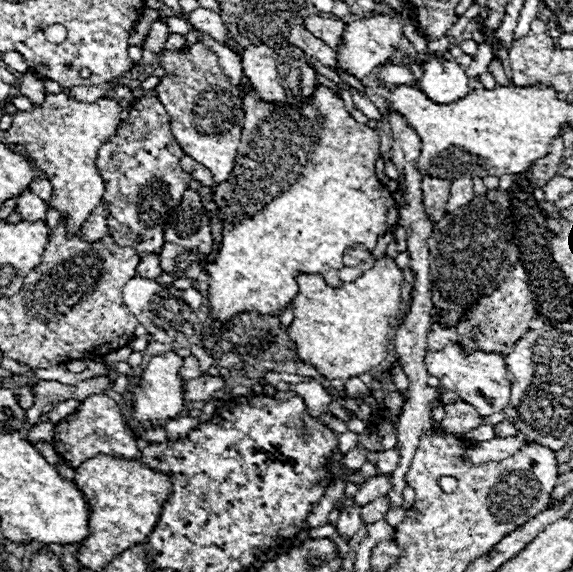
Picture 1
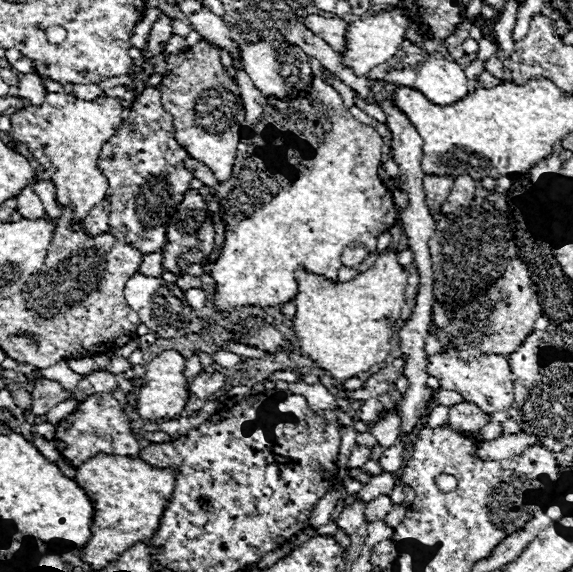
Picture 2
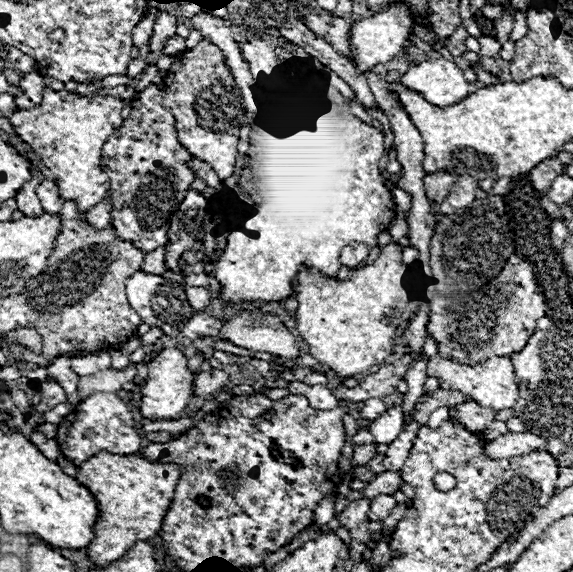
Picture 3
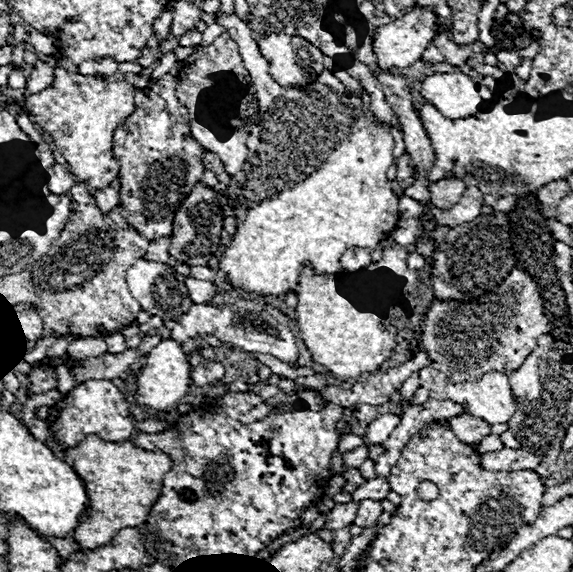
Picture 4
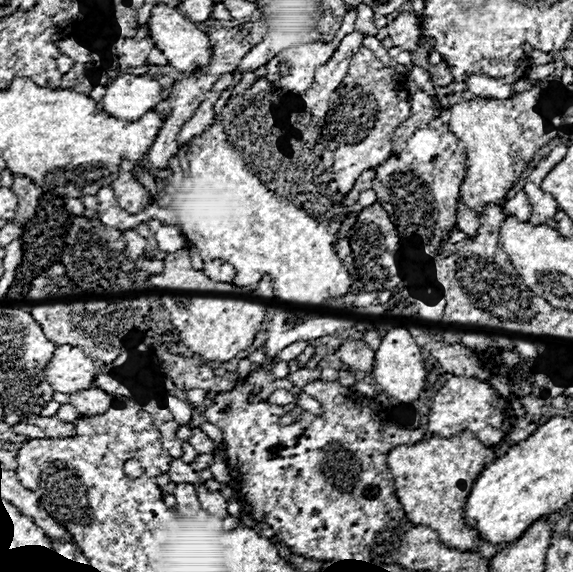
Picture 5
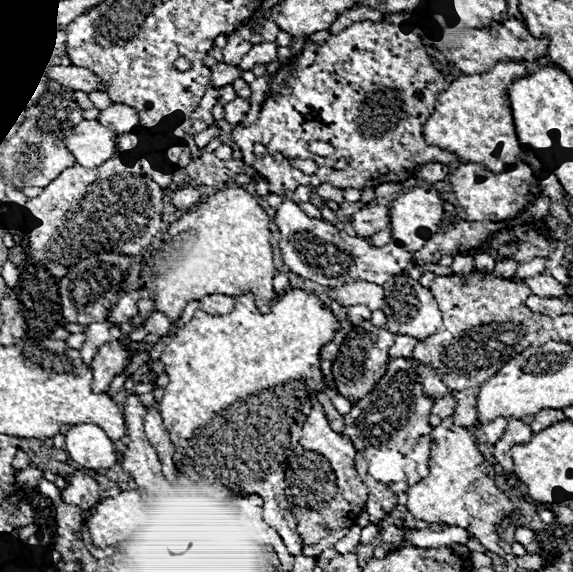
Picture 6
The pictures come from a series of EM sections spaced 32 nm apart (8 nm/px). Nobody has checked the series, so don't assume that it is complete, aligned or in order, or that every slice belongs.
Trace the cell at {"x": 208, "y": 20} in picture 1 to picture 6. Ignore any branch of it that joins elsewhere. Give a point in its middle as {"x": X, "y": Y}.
{"x": 239, "y": 387}

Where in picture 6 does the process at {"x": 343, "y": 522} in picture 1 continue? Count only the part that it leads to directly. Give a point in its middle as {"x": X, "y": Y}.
{"x": 264, "y": 52}

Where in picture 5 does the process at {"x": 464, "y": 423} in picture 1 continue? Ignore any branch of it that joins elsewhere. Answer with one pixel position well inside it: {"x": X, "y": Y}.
{"x": 92, "y": 402}

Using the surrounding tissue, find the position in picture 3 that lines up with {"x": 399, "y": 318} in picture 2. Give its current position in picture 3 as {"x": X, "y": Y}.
{"x": 399, "y": 318}

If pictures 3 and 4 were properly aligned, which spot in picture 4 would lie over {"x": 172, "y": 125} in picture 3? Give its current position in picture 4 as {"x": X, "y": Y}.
{"x": 184, "y": 117}

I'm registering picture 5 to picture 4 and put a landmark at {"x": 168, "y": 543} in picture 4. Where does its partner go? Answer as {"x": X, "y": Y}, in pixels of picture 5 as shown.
{"x": 386, "y": 543}

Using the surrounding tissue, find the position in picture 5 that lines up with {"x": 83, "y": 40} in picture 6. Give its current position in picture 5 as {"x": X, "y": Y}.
{"x": 34, "y": 465}

